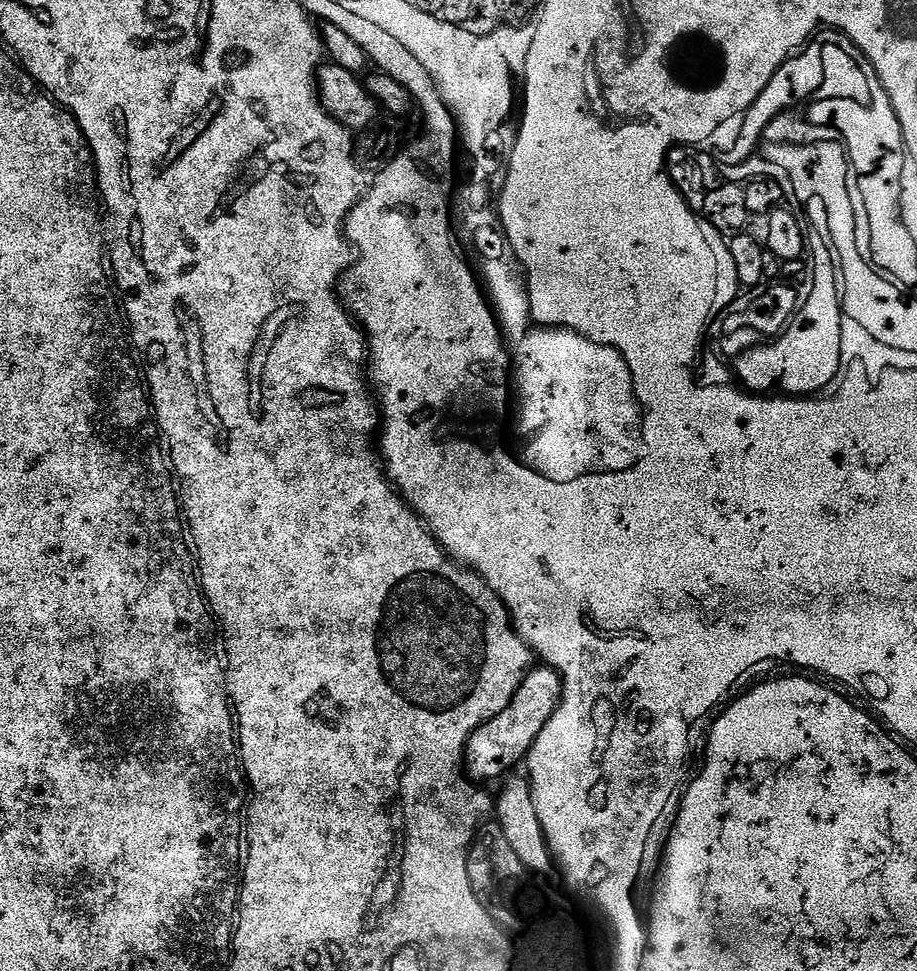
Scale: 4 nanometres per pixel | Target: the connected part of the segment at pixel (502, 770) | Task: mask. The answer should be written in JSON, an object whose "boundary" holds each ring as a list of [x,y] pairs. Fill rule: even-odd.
{"boundary":[[[547,666],[530,669],[514,698],[510,698],[510,706],[506,706],[498,718],[490,718],[490,722],[478,726],[478,730],[474,730],[468,739],[468,745],[464,747],[464,767],[468,779],[473,782],[499,781],[519,769],[516,767],[519,764],[521,767],[527,761],[529,750],[534,746],[538,734],[546,730],[546,722],[550,722],[554,710],[558,710],[563,696],[564,682],[557,669]]]}

